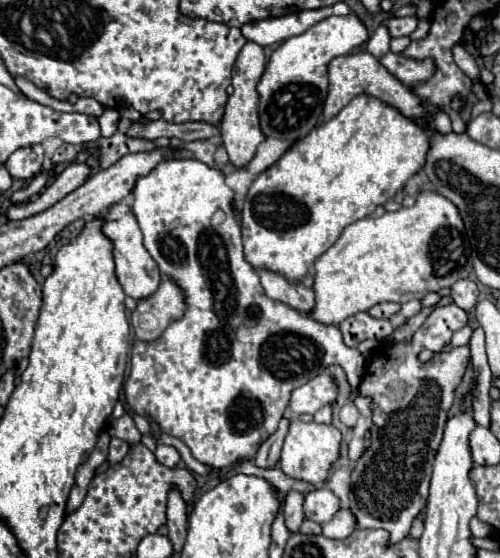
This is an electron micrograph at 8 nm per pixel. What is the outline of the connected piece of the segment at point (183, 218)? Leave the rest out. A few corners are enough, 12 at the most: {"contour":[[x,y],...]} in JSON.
{"contour":[[196,159],[132,211],[188,311],[134,343],[130,411],[222,471],[292,389],[366,357],[266,297]]}

